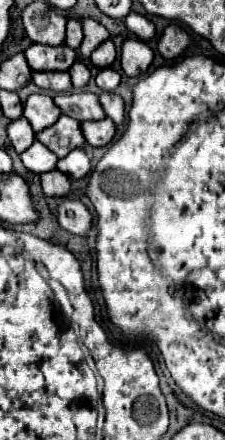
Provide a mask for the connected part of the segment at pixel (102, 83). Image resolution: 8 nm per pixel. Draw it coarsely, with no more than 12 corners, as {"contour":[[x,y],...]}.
{"contour":[[99,70],[95,82],[101,90],[113,92],[119,84],[119,72]]}

